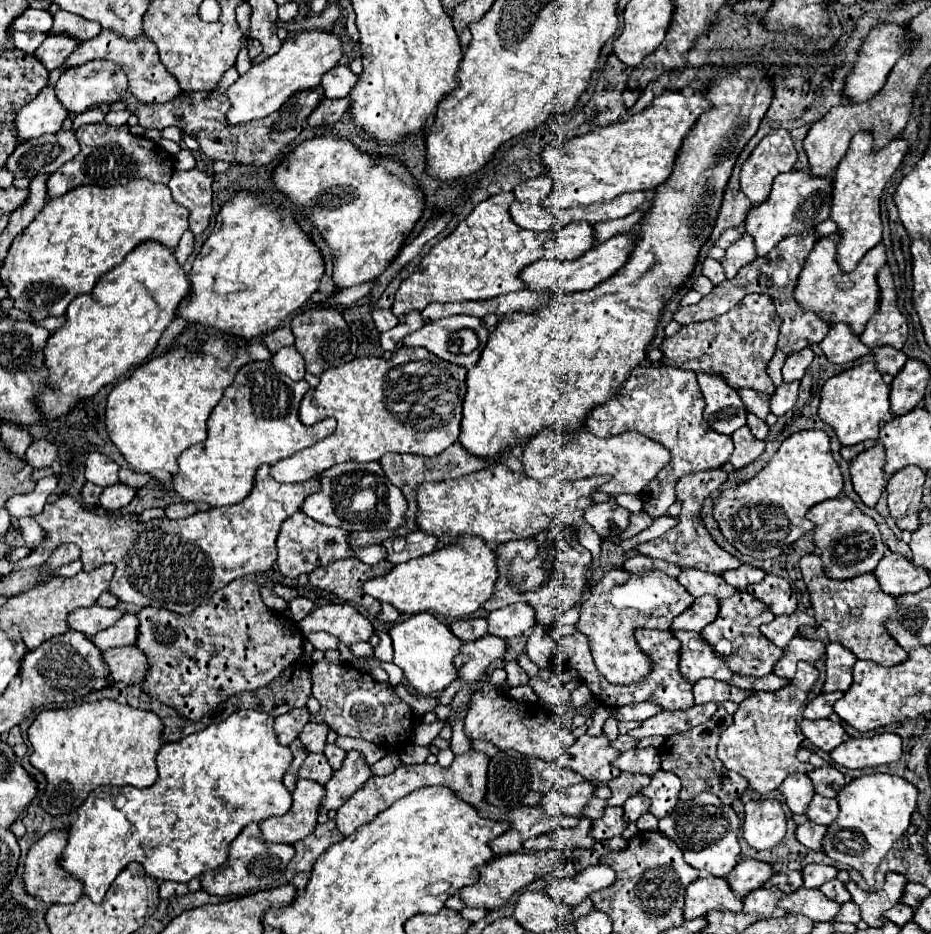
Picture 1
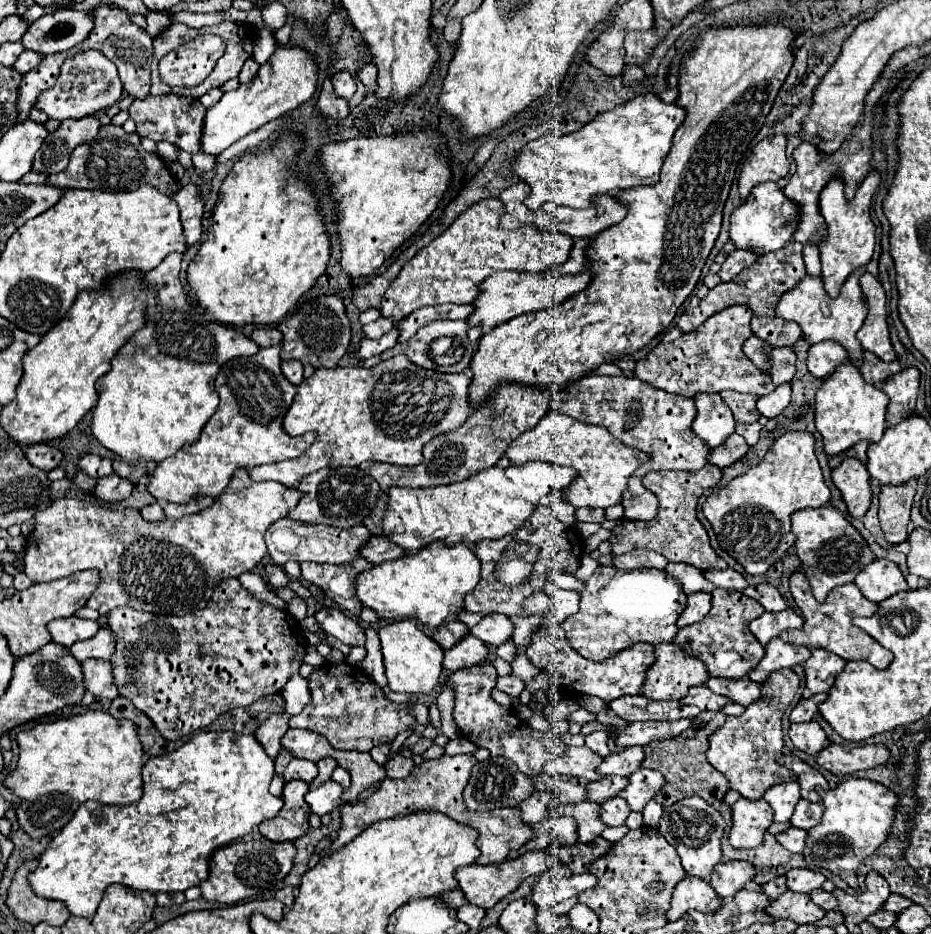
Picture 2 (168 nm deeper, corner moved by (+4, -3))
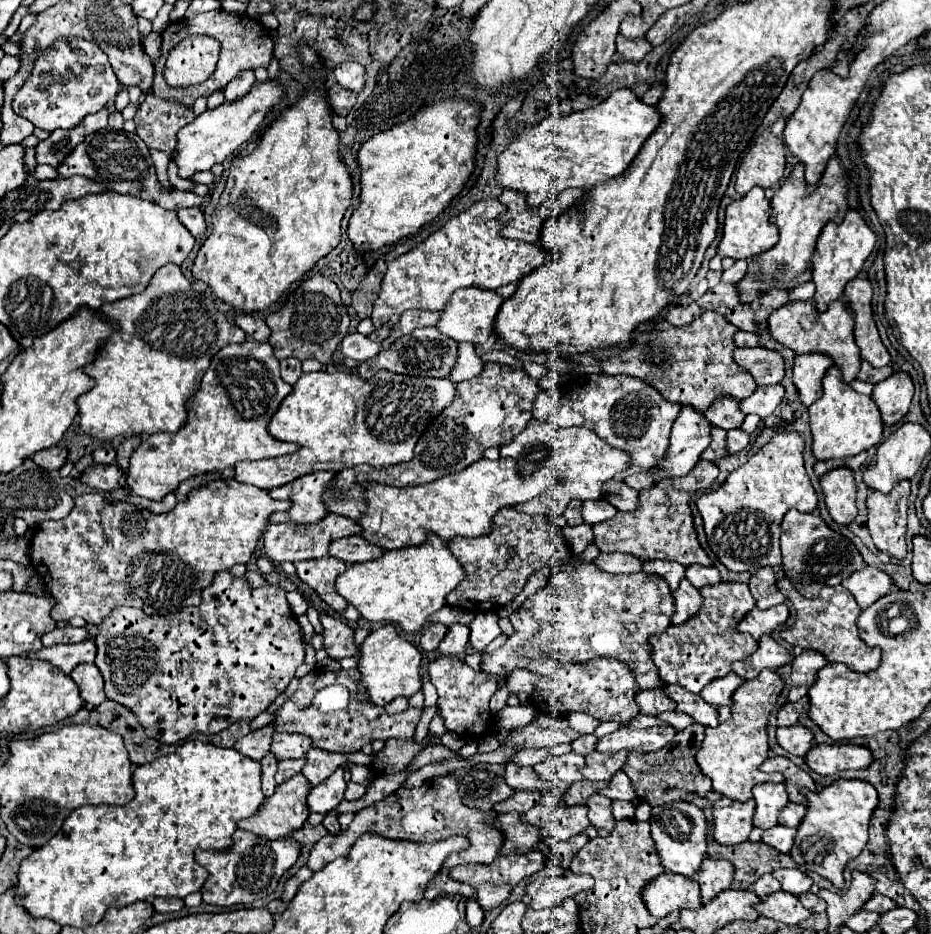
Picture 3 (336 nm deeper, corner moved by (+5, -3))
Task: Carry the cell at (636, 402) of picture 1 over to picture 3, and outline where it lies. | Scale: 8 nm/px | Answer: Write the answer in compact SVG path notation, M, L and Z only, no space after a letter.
M586 374L566 382L564 386L556 386L546 392L540 392L532 406L532 418L546 420L562 428L586 426L592 432L596 432L606 444L626 450L630 454L630 466L618 472L614 480L606 482L602 496L616 510L632 512L638 506L638 492L624 484L624 476L650 470L650 466L654 466L666 454L670 428L678 418L680 408L682 408L680 404L666 402L660 396L660 392L656 392L652 386L648 386L642 380L630 376Z

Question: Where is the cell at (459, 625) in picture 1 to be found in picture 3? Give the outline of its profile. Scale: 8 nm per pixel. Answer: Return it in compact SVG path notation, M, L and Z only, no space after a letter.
M430 624L430 626L424 630L422 638L420 638L420 646L422 646L424 650L428 650L428 652L438 650L438 644L440 644L440 640L444 638L444 632L446 632L446 630L448 630L448 628L446 628L444 624Z

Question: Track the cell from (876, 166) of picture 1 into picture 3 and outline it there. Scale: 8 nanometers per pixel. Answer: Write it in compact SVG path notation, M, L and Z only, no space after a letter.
M854 210L846 214L842 224L830 222L822 228L822 234L818 236L818 244L814 250L814 260L812 260L812 282L816 284L814 302L816 302L818 312L824 312L830 302L842 298L846 284L858 276L866 258L874 250L874 242L876 242L874 232Z

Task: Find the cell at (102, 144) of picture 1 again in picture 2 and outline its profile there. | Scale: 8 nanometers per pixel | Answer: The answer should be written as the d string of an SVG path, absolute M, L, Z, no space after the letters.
M113 124L101 126L97 138L73 150L69 166L63 172L51 174L47 178L47 184L63 190L85 188L85 190L105 190L105 192L125 192L145 184L155 186L159 192L167 192L169 182L171 182L171 190L179 186L179 182L169 174L163 158L145 152L143 146L139 144L137 134L127 134L121 126L113 126Z

